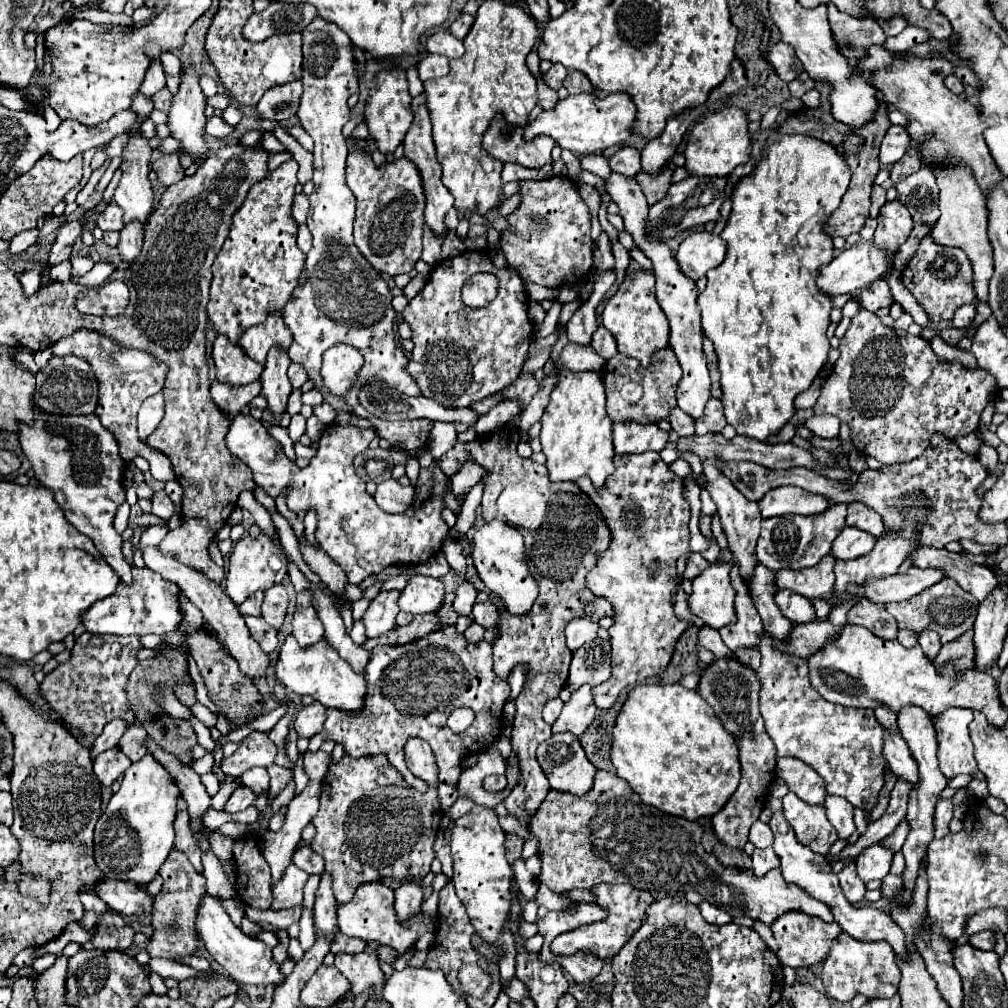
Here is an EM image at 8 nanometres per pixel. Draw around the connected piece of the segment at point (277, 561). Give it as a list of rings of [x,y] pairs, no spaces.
[[[260,534],[258,538],[244,536],[240,542],[234,544],[232,554],[230,554],[228,560],[230,562],[228,562],[228,572],[226,572],[224,586],[226,586],[226,594],[232,598],[232,602],[236,606],[240,606],[256,590],[266,592],[270,586],[280,584],[282,578],[286,576],[286,566],[288,566],[286,558],[284,558],[284,552],[266,534]]]

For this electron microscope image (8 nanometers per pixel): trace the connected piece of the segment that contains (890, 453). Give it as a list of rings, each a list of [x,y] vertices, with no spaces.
[[[860,308],[854,316],[850,330],[840,340],[840,358],[834,366],[834,372],[822,386],[822,394],[814,406],[816,414],[834,414],[842,422],[848,422],[852,430],[852,444],[880,460],[882,464],[910,462],[918,458],[930,444],[934,432],[950,438],[952,442],[958,436],[966,436],[978,428],[982,410],[998,398],[996,378],[982,368],[966,368],[960,362],[938,360],[934,350],[920,336],[898,336],[892,328],[884,326],[878,316]]]

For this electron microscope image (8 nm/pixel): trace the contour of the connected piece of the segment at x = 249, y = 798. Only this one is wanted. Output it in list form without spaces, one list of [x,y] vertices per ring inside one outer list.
[[[238,786],[234,790],[234,794],[230,796],[230,800],[226,802],[226,812],[240,812],[240,810],[246,810],[250,804],[254,804],[256,800],[256,794],[248,788],[248,786]]]

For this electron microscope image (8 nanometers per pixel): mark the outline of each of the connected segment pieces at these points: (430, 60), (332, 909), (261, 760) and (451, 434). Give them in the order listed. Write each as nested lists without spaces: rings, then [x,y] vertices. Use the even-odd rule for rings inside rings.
[[[430,54],[426,56],[420,64],[418,64],[418,72],[420,72],[420,80],[426,82],[430,78],[440,78],[446,76],[450,72],[450,60],[446,56],[438,56],[438,54]]]
[[[324,872],[320,876],[320,886],[314,904],[314,928],[318,934],[330,934],[336,928],[336,908],[338,904],[332,892],[332,878]]]
[[[252,732],[248,738],[242,740],[240,748],[222,760],[222,772],[232,778],[240,778],[248,768],[262,766],[268,768],[274,762],[276,746],[270,742],[268,734]]]
[[[434,422],[428,444],[434,460],[440,458],[446,452],[446,448],[452,448],[456,444],[456,426],[448,422]]]

